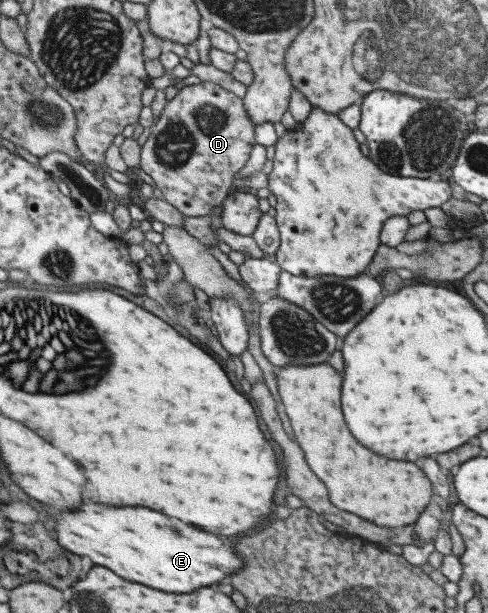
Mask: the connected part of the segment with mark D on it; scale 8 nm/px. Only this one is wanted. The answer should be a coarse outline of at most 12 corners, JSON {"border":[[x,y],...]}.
{"border":[[185,85],[138,168],[187,217],[209,216],[256,144],[243,101]]}

